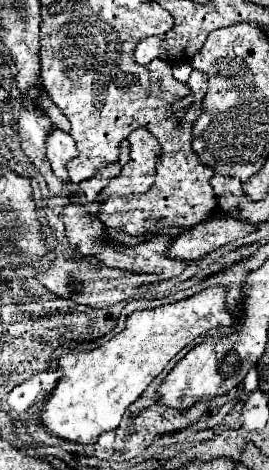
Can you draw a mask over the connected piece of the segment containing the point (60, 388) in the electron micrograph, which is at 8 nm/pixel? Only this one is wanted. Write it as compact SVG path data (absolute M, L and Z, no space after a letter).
M212 287L200 295L160 309L136 311L128 317L126 329L106 345L88 353L64 353L58 361L62 377L40 413L42 427L54 437L82 445L96 443L102 433L114 431L128 405L142 395L172 357L186 345L192 345L202 333L212 335L218 329L234 325L234 317L224 307L226 293L228 289L224 287Z

